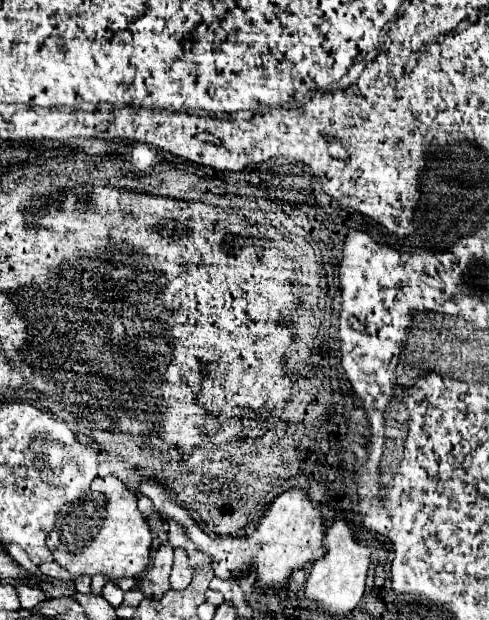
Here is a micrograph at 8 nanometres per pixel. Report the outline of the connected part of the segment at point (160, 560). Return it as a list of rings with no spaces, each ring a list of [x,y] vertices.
[[[160,544],[160,548],[156,550],[166,550],[166,554],[156,554],[154,556],[154,564],[150,566],[150,572],[148,572],[148,578],[144,574],[144,584],[142,584],[142,592],[144,596],[154,596],[154,598],[160,598],[164,592],[170,590],[170,582],[168,582],[168,576],[170,576],[170,570],[172,570],[172,564],[174,564],[174,554],[172,554],[172,548],[170,544]]]

